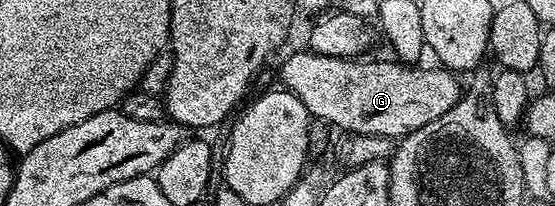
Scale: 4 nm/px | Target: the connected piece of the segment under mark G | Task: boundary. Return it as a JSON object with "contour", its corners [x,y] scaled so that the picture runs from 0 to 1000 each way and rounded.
{"contour":[[[559,248],[548,257],[532,257],[510,316],[510,393],[508,408],[528,461],[535,461],[535,481],[542,481],[542,500],[550,500],[555,549],[562,573],[582,587],[591,587],[596,607],[605,607],[611,636],[620,650],[647,650],[650,660],[679,660],[695,665],[703,675],[724,675],[744,636],[751,636],[759,617],[766,617],[766,597],[780,597],[780,578],[795,578],[795,558],[802,558],[802,539],[809,539],[825,500],[829,471],[834,466],[838,432],[836,417],[827,417],[827,393],[818,350],[811,335],[796,325],[782,325],[784,335],[748,335],[755,325],[742,325],[733,306],[721,306],[717,291],[703,286],[705,296],[654,296],[661,286],[627,286],[622,277],[595,277],[593,267],[571,267]]]}

